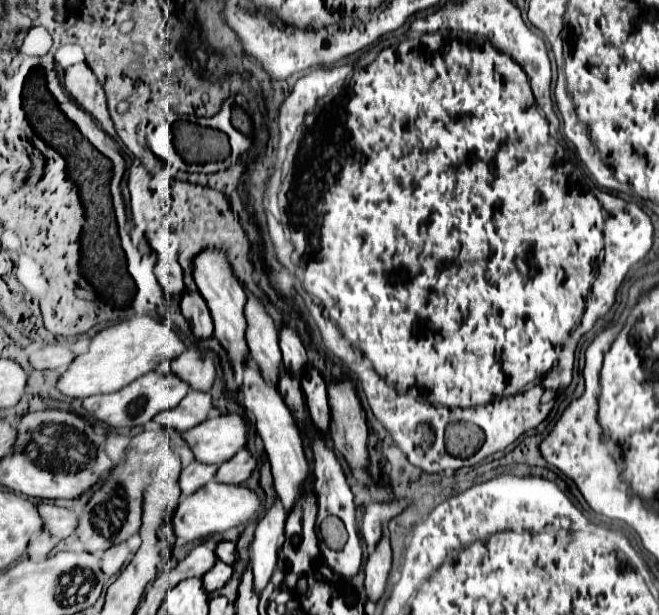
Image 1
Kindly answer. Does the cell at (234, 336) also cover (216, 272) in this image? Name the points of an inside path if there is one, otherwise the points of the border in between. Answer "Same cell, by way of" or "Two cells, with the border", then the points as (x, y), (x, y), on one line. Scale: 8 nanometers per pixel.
Same cell, by way of (222, 322), (222, 302)

